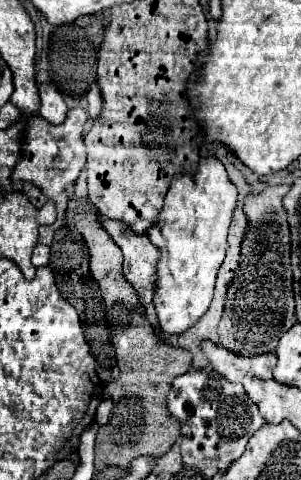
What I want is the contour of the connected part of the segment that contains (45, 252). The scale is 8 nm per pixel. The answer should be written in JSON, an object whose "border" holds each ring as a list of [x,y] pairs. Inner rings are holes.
{"border":[[[38,243],[34,247],[34,253],[32,253],[32,263],[36,267],[44,267],[44,265],[48,265],[48,261],[50,261],[50,249],[46,245],[40,245]]]}

